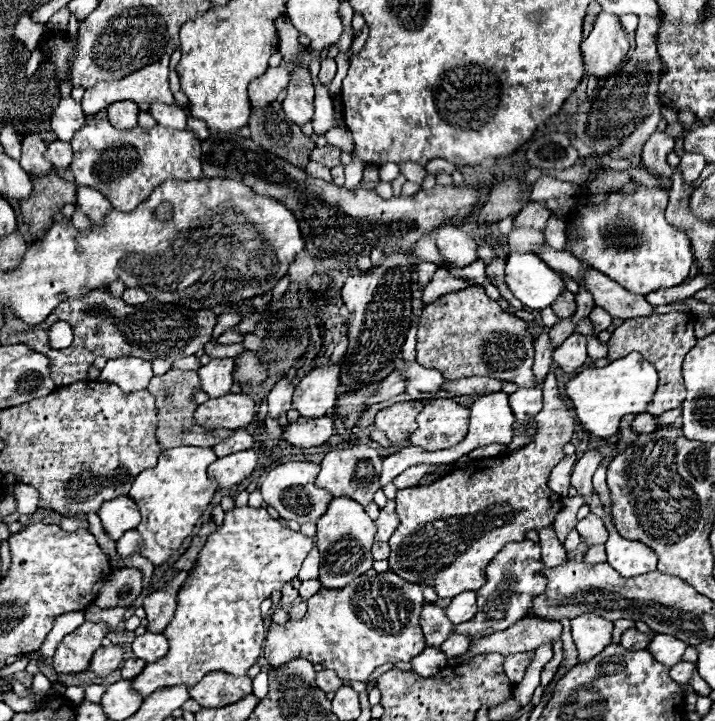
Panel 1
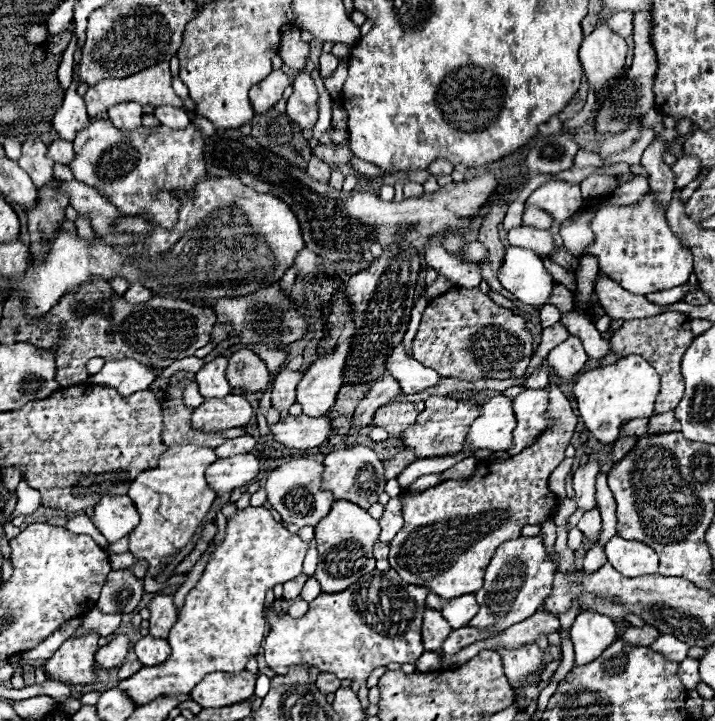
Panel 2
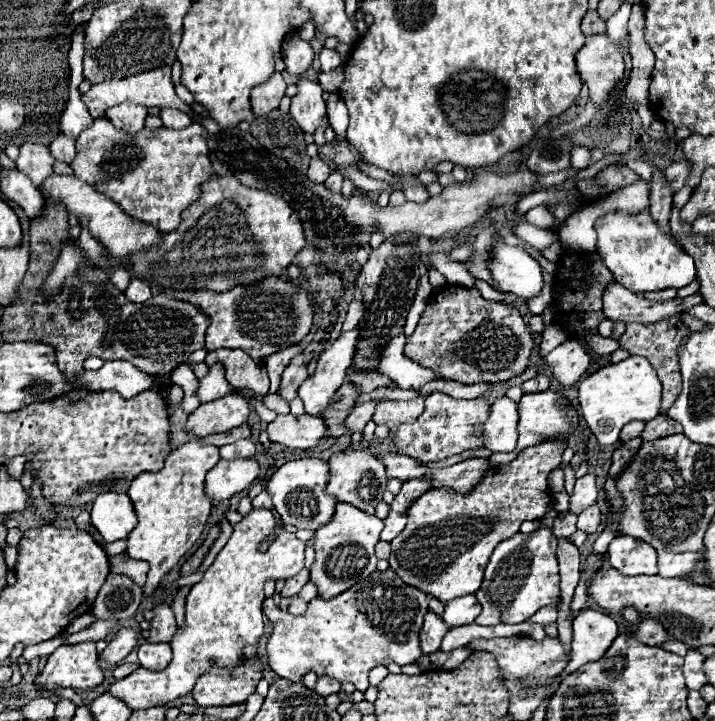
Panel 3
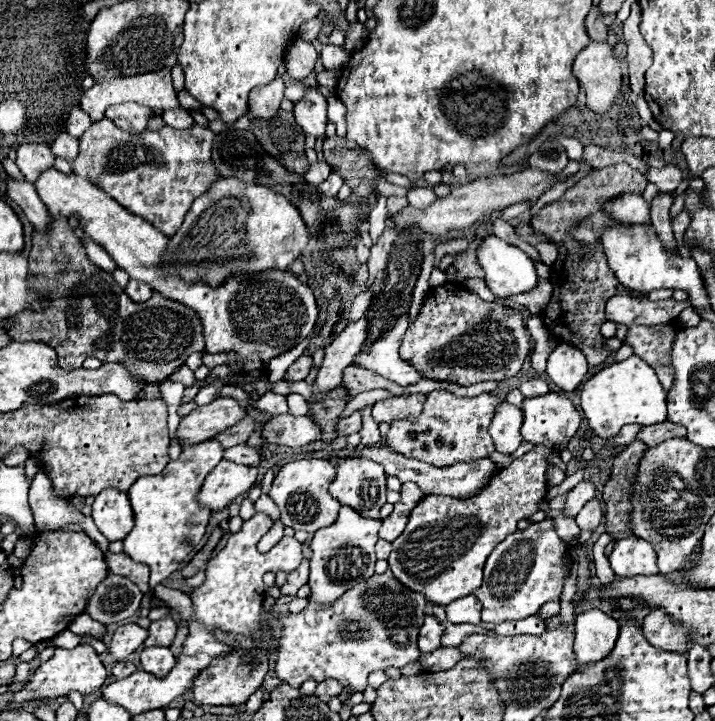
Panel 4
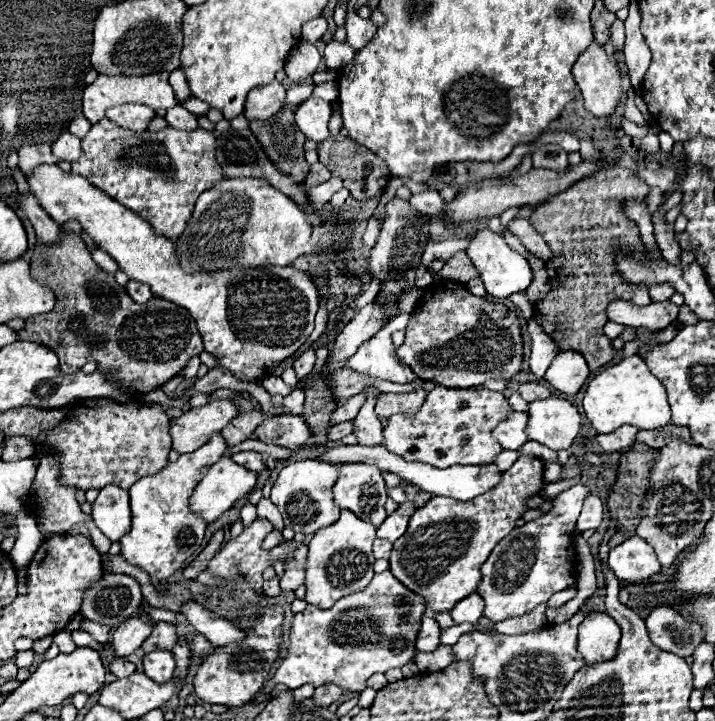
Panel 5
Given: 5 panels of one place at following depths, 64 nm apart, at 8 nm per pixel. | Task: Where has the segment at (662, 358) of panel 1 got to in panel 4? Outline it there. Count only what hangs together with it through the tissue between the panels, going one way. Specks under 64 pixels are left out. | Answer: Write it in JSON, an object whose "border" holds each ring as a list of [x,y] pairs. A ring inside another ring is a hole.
{"border":[[[678,320],[660,326],[630,326],[628,336],[624,340],[624,344],[630,344],[634,348],[636,356],[646,360],[656,370],[666,392],[674,384],[674,376],[668,362],[670,348],[678,330],[682,330],[682,324]]]}

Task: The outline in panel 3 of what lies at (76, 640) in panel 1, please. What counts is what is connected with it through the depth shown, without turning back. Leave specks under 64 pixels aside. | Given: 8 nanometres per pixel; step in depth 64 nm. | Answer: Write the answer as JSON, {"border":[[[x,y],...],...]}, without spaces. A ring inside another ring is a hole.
{"border":[[[80,642],[74,646],[60,646],[56,648],[44,666],[44,670],[36,676],[34,684],[38,688],[54,690],[54,688],[72,688],[72,690],[92,690],[100,686],[104,680],[104,672],[98,662],[96,654],[96,642]]]}

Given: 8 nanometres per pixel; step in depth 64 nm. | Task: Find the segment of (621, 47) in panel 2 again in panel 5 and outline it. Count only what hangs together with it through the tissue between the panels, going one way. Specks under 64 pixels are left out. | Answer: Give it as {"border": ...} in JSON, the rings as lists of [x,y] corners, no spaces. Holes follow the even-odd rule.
{"border":[[[592,44],[574,64],[572,74],[584,98],[584,106],[596,118],[608,118],[616,112],[622,98],[620,72],[606,56],[604,46]]]}

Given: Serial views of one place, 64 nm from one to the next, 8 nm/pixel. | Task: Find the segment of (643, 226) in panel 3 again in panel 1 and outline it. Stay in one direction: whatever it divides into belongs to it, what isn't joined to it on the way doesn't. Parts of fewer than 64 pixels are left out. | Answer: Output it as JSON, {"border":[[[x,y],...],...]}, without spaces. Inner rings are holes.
{"border":[[[646,186],[628,196],[620,192],[584,194],[568,218],[580,234],[580,240],[574,242],[572,248],[568,246],[568,250],[634,294],[650,294],[678,286],[688,278],[692,250],[686,234],[666,222],[666,204],[666,190]]]}

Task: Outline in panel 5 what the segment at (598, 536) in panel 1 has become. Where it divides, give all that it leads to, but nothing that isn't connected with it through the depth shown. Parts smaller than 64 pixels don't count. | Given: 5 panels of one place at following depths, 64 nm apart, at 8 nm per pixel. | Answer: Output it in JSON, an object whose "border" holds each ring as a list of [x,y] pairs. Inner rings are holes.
{"border":[[[590,494],[590,496],[586,498],[586,502],[584,502],[584,506],[582,506],[582,512],[580,512],[580,516],[578,516],[576,528],[578,528],[580,532],[590,530],[590,528],[598,528],[600,522],[602,522],[602,516],[604,516],[602,510],[604,510],[604,508],[602,508],[602,500],[600,500],[598,496]]]}

